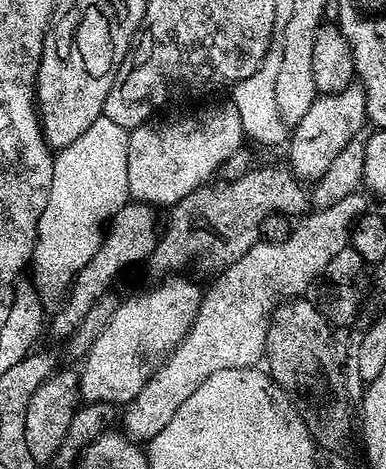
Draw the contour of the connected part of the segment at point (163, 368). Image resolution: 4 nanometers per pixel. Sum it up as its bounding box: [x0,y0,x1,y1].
[123,193,369,445]

